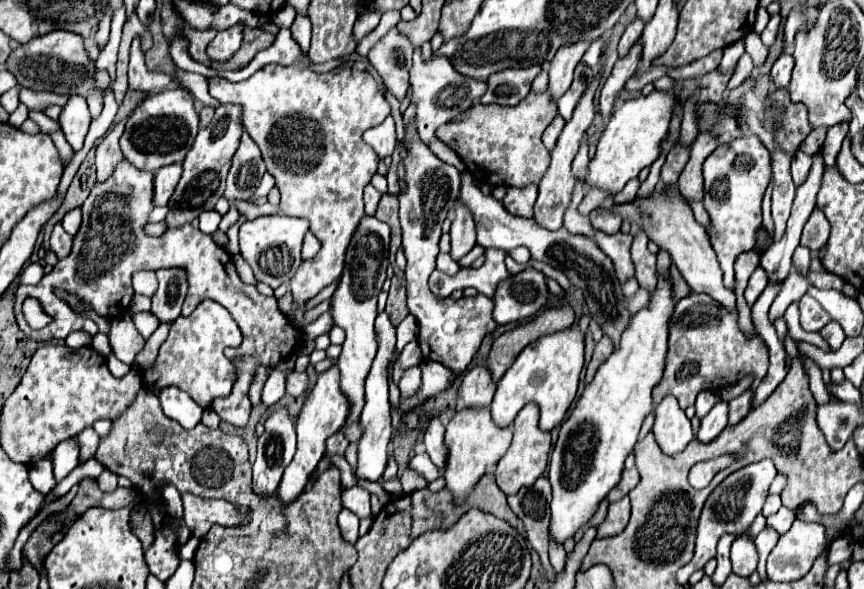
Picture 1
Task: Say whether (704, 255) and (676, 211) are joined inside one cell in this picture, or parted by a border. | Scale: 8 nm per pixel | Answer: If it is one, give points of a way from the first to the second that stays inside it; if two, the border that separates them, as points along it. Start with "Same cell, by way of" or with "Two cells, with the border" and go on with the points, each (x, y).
Same cell, by way of (702, 255)

